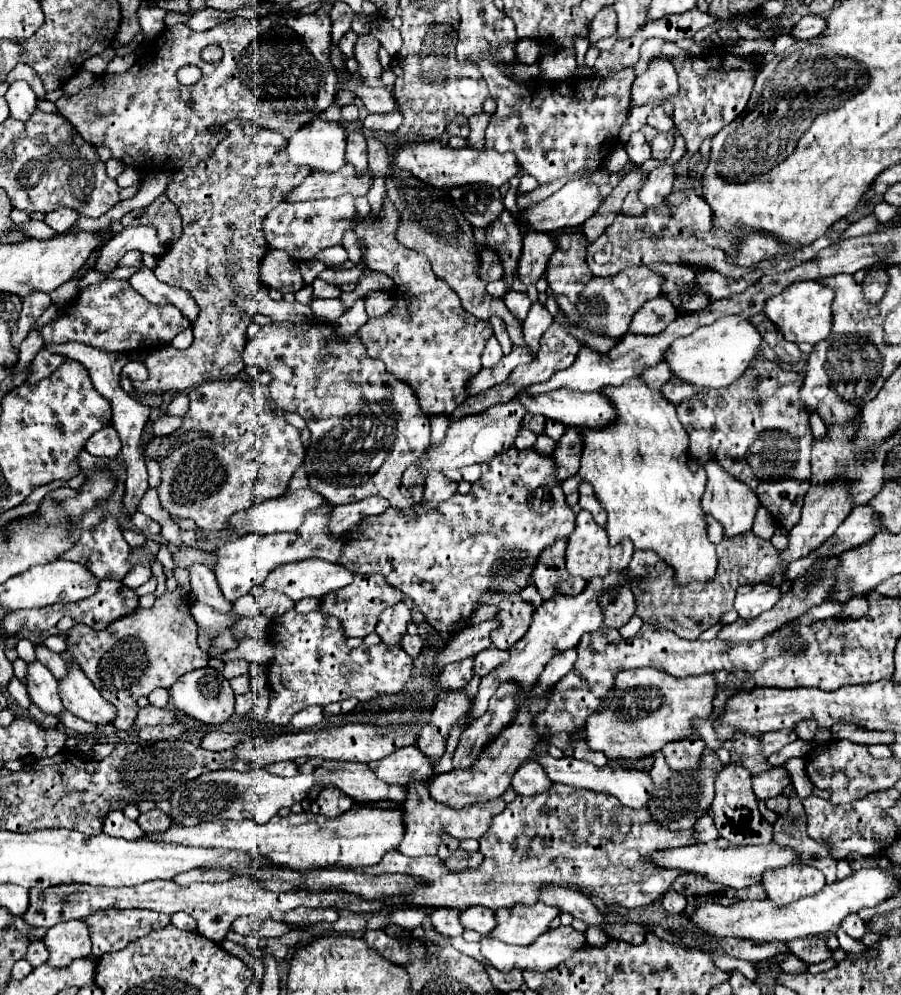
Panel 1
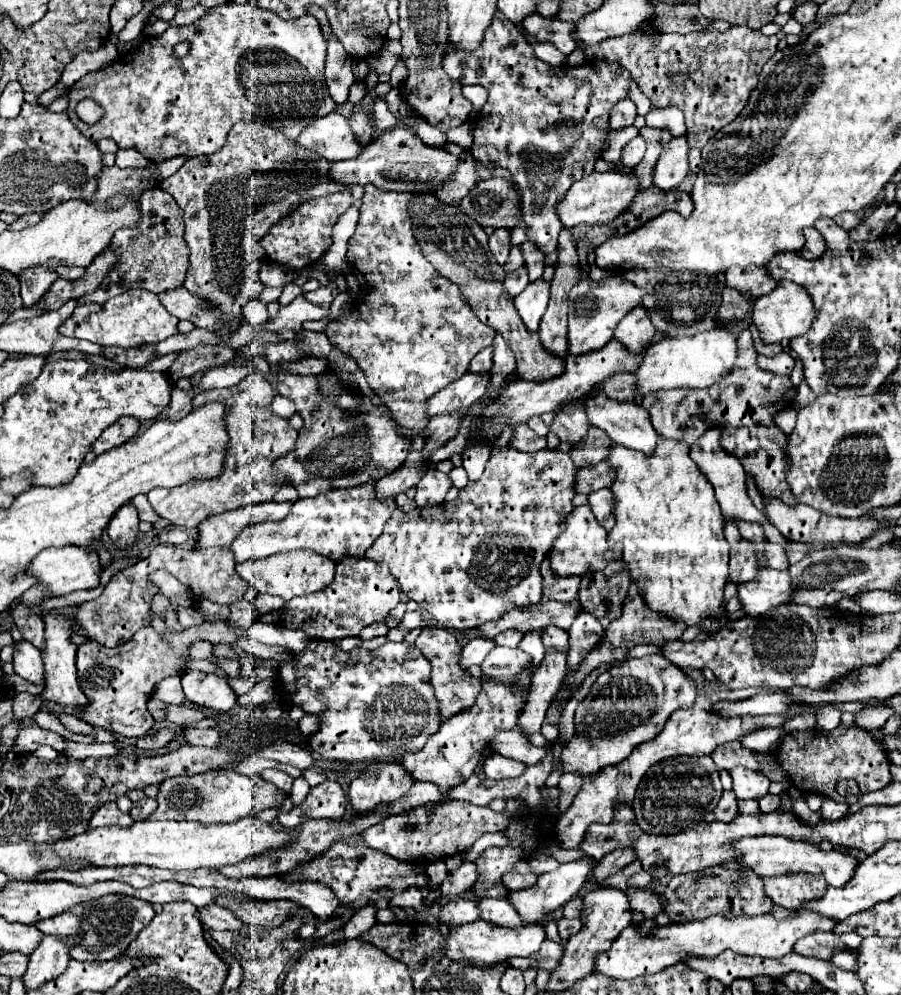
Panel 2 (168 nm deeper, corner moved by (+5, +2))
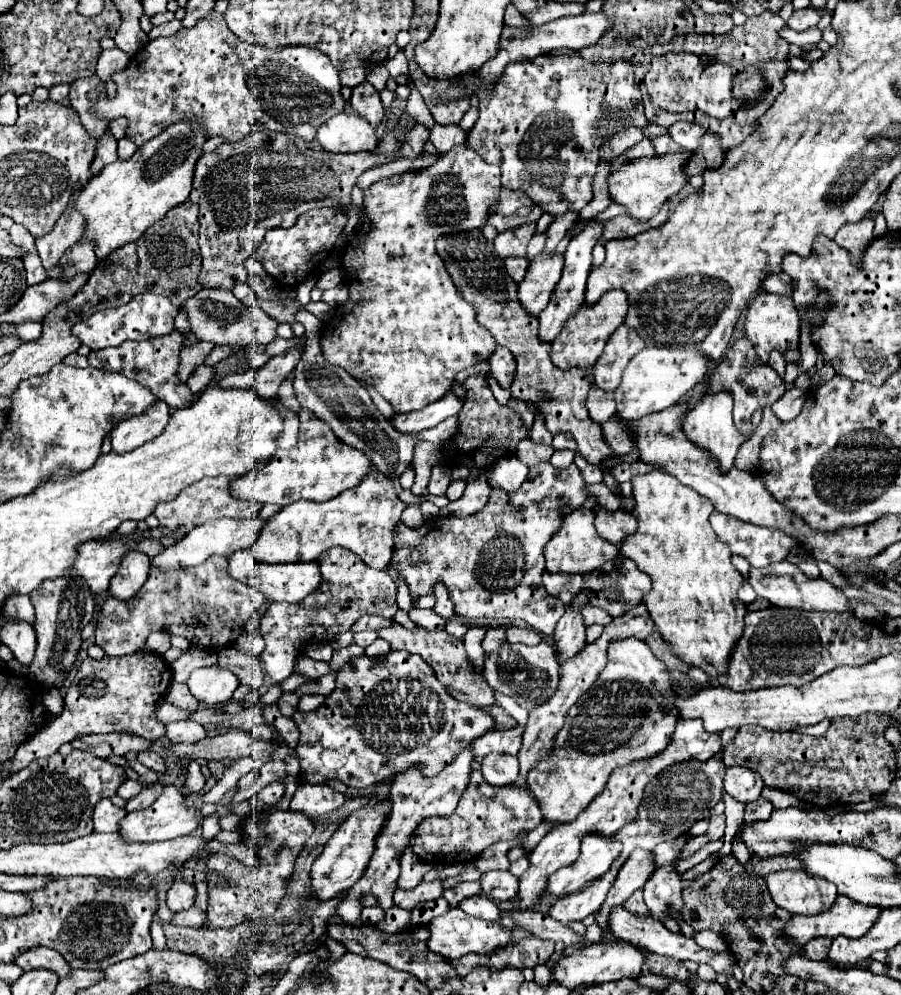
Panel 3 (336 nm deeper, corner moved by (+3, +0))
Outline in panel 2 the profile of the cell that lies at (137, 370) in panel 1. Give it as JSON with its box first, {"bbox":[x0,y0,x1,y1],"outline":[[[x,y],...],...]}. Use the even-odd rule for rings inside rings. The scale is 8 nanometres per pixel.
{"bbox":[138,353,176,371],"outline":[[[176,353],[172,355],[168,355],[168,357],[156,357],[156,359],[152,359],[150,363],[146,363],[144,367],[138,367],[138,369],[142,369],[142,371],[168,371],[168,367],[172,365],[172,357],[176,357]]]}

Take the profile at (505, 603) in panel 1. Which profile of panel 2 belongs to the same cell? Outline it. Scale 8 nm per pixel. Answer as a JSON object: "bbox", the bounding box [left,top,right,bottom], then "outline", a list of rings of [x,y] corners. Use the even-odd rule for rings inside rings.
{"bbox":[494,629,524,647],"outline":[[[510,629],[510,631],[504,631],[504,633],[496,635],[496,637],[494,637],[494,643],[496,643],[496,645],[502,645],[502,647],[516,647],[516,645],[520,643],[522,635],[524,635],[524,633],[520,633],[520,631],[516,631],[516,629]]]}

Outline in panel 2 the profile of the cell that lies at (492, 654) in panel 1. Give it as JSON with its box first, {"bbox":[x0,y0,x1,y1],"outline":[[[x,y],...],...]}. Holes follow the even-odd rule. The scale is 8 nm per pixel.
{"bbox":[480,647,528,681],"outline":[[[494,647],[492,653],[488,653],[486,661],[480,665],[486,677],[496,677],[498,681],[508,681],[508,677],[516,677],[520,669],[528,665],[528,657],[520,653],[520,649],[508,649],[508,647]]]}

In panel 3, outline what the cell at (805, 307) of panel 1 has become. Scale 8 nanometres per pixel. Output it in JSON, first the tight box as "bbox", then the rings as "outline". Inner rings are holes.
{"bbox":[744,293,800,363],"outline":[[[758,293],[752,303],[748,305],[746,319],[744,319],[744,335],[754,345],[756,355],[760,363],[766,363],[766,357],[772,349],[786,353],[788,349],[798,349],[798,337],[800,337],[800,319],[798,311],[790,297],[774,295],[774,293]]]}

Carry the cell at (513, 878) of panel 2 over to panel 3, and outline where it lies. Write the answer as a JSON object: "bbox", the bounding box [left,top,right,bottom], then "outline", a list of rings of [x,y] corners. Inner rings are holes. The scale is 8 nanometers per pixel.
{"bbox":[480,871,518,901],"outline":[[[488,871],[480,875],[482,893],[494,901],[510,901],[518,895],[518,877],[510,871]]]}

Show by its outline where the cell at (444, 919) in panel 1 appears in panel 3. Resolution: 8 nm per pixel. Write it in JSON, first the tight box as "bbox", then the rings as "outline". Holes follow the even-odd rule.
{"bbox":[460,895,500,921],"outline":[[[474,895],[474,897],[468,897],[460,903],[460,909],[472,917],[478,917],[478,919],[484,919],[484,921],[498,921],[500,919],[500,909],[498,905],[484,897],[484,895]]]}

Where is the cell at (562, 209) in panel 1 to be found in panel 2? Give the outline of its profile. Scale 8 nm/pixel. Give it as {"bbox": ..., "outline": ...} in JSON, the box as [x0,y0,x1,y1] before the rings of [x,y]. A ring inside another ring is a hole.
{"bbox":[556,171,638,227],"outline":[[[608,171],[608,173],[590,173],[588,177],[576,181],[568,193],[556,203],[556,213],[562,221],[564,227],[576,227],[580,223],[586,225],[594,225],[594,223],[608,223],[616,217],[616,213],[620,213],[624,207],[630,205],[632,197],[638,193],[638,181],[634,179],[634,175],[620,175],[616,171]]]}

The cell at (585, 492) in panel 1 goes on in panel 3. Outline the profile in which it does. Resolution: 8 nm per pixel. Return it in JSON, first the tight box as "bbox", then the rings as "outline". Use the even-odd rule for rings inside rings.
{"bbox":[596,509,638,545],"outline":[[[600,509],[596,513],[596,533],[612,545],[620,545],[622,539],[636,533],[636,529],[638,521],[626,511],[610,513],[606,509]]]}

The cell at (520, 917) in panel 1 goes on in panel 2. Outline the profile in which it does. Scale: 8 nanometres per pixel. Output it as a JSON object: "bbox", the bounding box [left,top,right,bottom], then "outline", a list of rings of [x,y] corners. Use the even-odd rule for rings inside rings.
{"bbox":[508,859,590,923],"outline":[[[580,859],[580,861],[572,861],[572,863],[562,863],[556,871],[550,873],[542,873],[538,875],[538,883],[530,889],[522,889],[522,891],[512,891],[508,895],[508,901],[512,903],[512,907],[516,909],[516,913],[522,917],[524,923],[538,923],[540,919],[544,919],[546,915],[552,915],[554,911],[562,909],[564,903],[568,903],[572,897],[576,897],[576,893],[580,891],[580,887],[586,883],[586,877],[590,875],[590,859]]]}

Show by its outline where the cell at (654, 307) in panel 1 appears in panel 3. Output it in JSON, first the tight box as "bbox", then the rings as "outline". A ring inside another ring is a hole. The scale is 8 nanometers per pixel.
{"bbox":[592,327,644,391],"outline":[[[618,327],[618,331],[614,331],[614,335],[608,339],[602,355],[592,367],[594,383],[602,391],[614,391],[622,379],[624,367],[638,351],[642,351],[642,347],[644,343],[632,327]]]}

